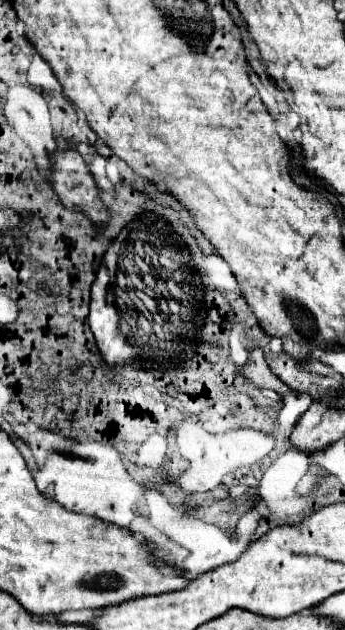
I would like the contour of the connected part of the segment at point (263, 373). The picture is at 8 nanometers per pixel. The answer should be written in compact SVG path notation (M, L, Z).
M255 349L251 351L249 355L249 361L243 365L241 373L245 377L249 377L253 383L257 383L259 387L263 389L271 389L275 391L277 395L287 395L287 393L293 393L287 385L281 385L275 377L275 373L269 369L267 361L265 361L265 355L263 355L263 349Z

